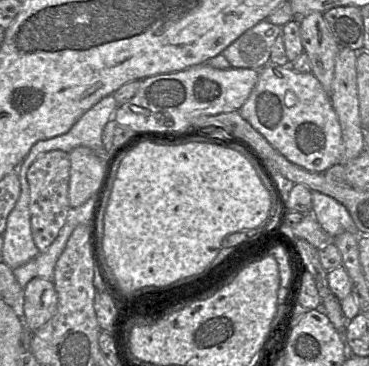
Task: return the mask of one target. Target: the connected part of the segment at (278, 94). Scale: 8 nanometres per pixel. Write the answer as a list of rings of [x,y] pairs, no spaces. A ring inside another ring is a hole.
[[[267,63],[259,70],[258,82],[238,112],[288,161],[309,172],[324,173],[340,162],[342,132],[338,116],[329,94],[312,72],[300,73],[290,66]],[[288,91],[294,92],[297,97],[297,102],[292,107],[288,107],[285,103],[285,95]]]

